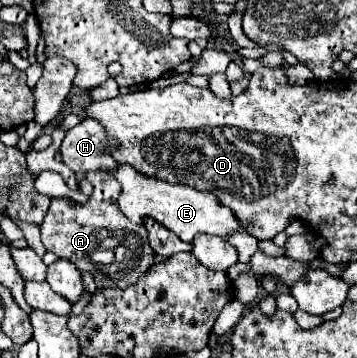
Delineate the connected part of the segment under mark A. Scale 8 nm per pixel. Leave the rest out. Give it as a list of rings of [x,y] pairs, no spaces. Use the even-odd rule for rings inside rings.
[[[88,171],[84,173],[84,177],[94,185],[90,199],[84,205],[78,205],[66,197],[54,197],[40,225],[42,243],[60,259],[74,263],[82,273],[92,273],[98,289],[130,287],[154,263],[154,253],[148,243],[146,231],[142,225],[128,221],[118,209],[116,199],[120,195],[120,183],[112,173]]]

